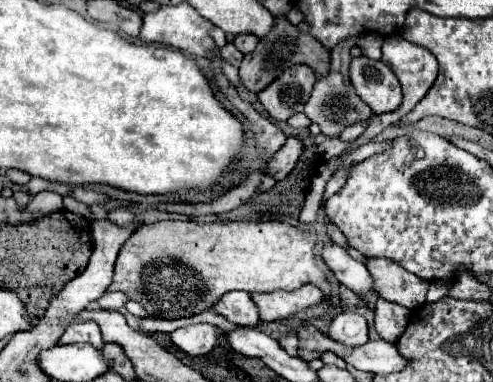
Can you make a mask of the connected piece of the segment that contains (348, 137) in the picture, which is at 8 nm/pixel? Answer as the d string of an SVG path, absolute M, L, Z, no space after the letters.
M362 121L362 123L358 123L358 125L352 125L352 127L348 127L348 129L344 129L342 131L342 135L340 135L340 139L344 141L344 143L348 143L348 141L354 141L366 127L368 127L368 123L370 121Z

